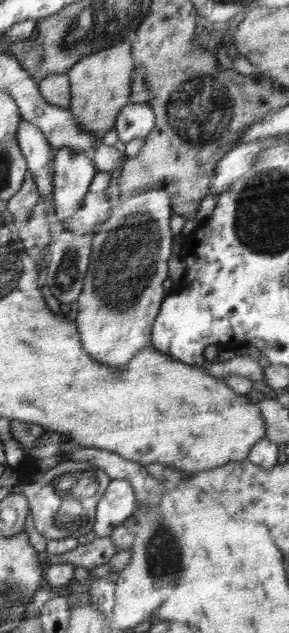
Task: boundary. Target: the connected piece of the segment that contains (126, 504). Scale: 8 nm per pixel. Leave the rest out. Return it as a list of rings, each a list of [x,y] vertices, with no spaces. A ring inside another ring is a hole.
[[[110,479],[97,503],[93,532],[96,537],[110,536],[115,527],[135,511],[136,496],[125,479]]]

